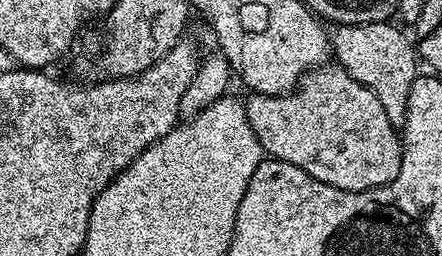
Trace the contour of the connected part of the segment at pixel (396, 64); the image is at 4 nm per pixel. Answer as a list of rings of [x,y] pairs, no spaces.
[[[392,22],[335,25],[330,32],[330,52],[339,67],[375,94],[386,110],[386,118],[400,130],[406,122],[410,88],[418,75],[418,52],[407,34],[399,32],[394,25]]]

